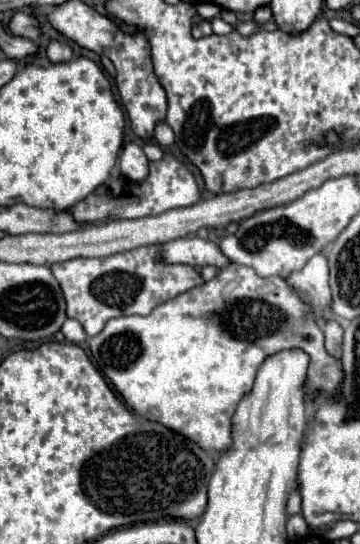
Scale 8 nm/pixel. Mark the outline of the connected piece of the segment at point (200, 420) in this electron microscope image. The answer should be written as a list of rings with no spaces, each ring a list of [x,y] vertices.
[[[228,264],[214,280],[160,304],[148,316],[112,318],[100,334],[90,338],[96,366],[106,374],[134,414],[180,432],[206,452],[224,452],[230,448],[230,420],[236,404],[252,390],[256,368],[260,368],[264,356],[284,348],[302,348],[310,356],[310,388],[328,388],[328,394],[340,388],[340,362],[336,360],[336,364],[332,364],[332,360],[328,360],[324,334],[312,314],[308,314],[308,306],[284,284],[284,278],[262,278],[252,268],[238,264]]]

